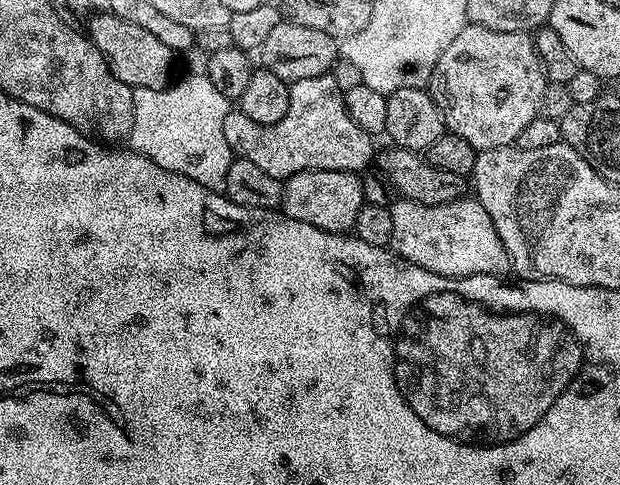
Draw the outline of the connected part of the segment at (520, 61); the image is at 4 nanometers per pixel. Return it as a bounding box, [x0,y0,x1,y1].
[426,24,545,152]

